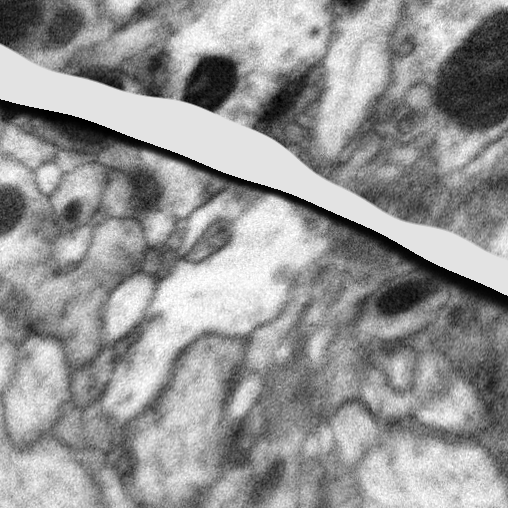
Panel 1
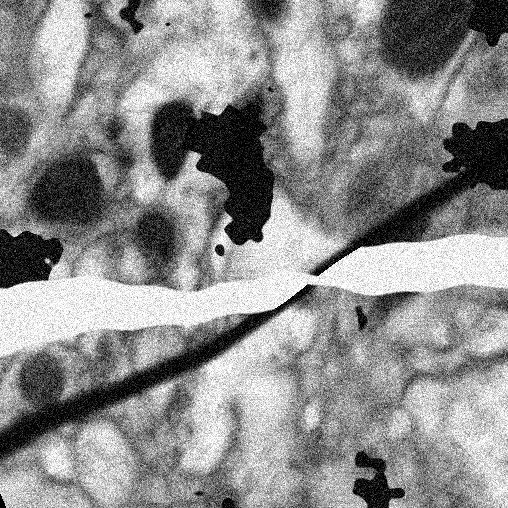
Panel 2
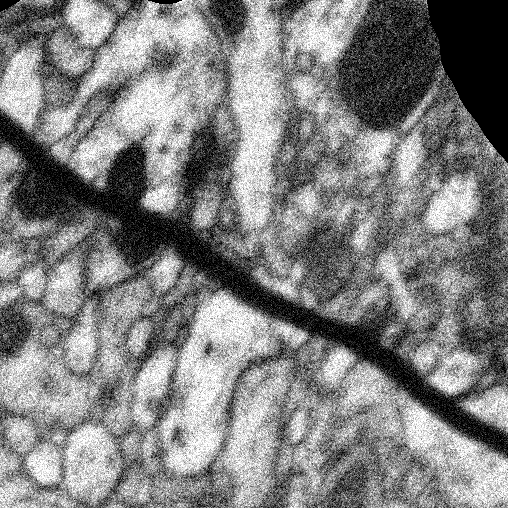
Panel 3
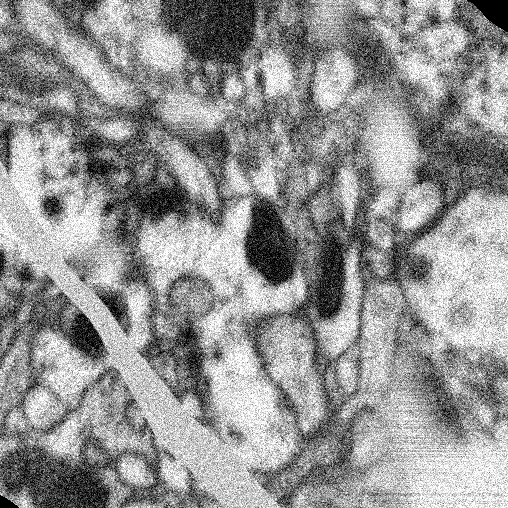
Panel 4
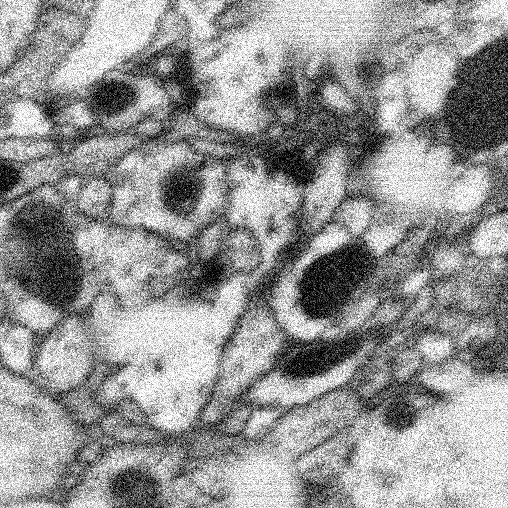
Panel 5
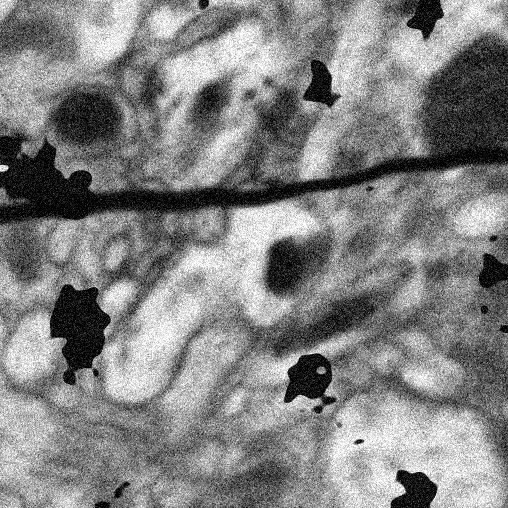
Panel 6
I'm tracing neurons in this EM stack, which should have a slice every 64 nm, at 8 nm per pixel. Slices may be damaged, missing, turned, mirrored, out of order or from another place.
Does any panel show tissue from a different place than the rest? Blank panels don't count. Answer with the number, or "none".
none

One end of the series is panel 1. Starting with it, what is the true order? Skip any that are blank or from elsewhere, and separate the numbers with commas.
1, 2, 3, 6, 4, 5

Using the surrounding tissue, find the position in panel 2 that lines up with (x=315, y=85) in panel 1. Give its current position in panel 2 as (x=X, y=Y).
(x=274, y=99)

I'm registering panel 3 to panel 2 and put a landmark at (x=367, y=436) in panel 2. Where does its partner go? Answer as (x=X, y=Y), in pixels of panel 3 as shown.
(x=354, y=441)

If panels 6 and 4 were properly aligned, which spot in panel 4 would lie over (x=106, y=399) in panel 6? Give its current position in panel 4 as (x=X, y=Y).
(x=267, y=476)

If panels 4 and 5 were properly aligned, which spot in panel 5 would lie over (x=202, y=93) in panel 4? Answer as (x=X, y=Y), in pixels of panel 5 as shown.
(x=418, y=138)

